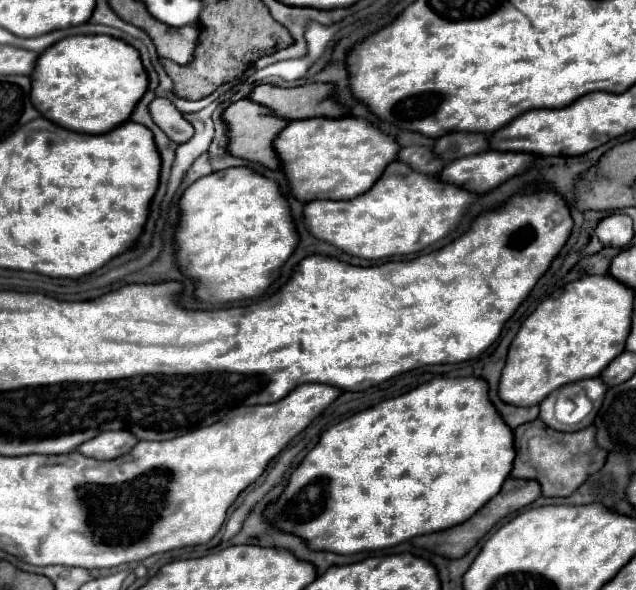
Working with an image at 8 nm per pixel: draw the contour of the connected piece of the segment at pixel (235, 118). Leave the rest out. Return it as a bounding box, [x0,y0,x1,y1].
[221,99,287,169]

